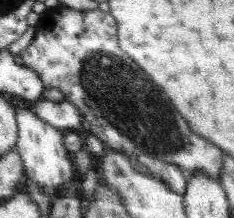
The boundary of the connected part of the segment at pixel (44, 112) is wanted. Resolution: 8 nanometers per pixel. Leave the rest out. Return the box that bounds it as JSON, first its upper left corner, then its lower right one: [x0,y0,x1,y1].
[30,99,81,131]

